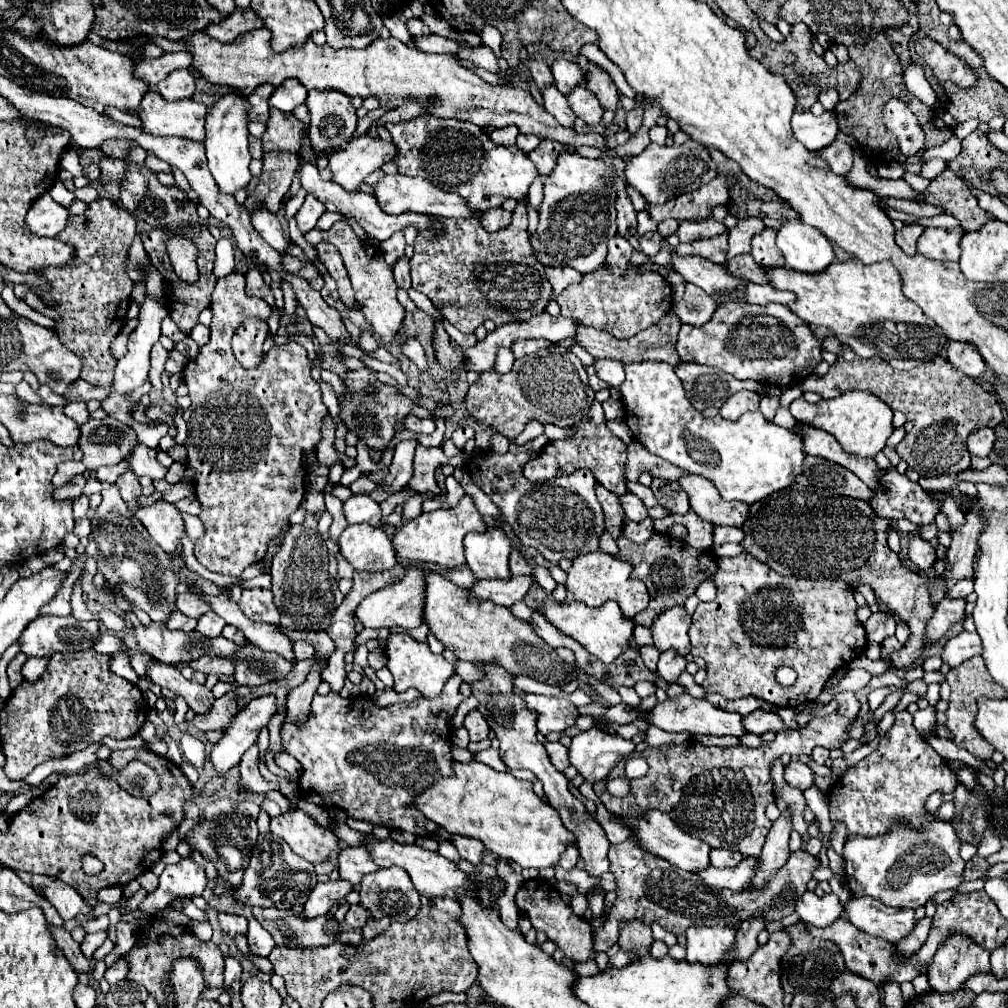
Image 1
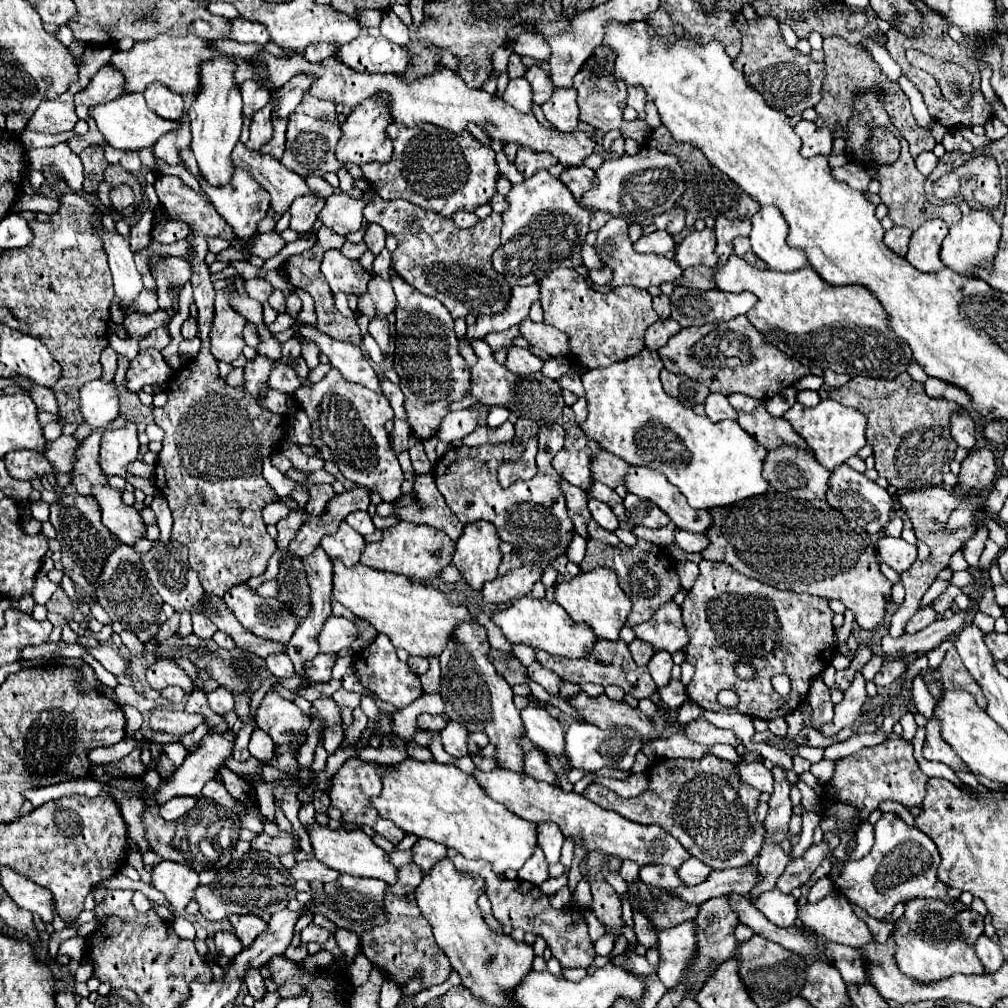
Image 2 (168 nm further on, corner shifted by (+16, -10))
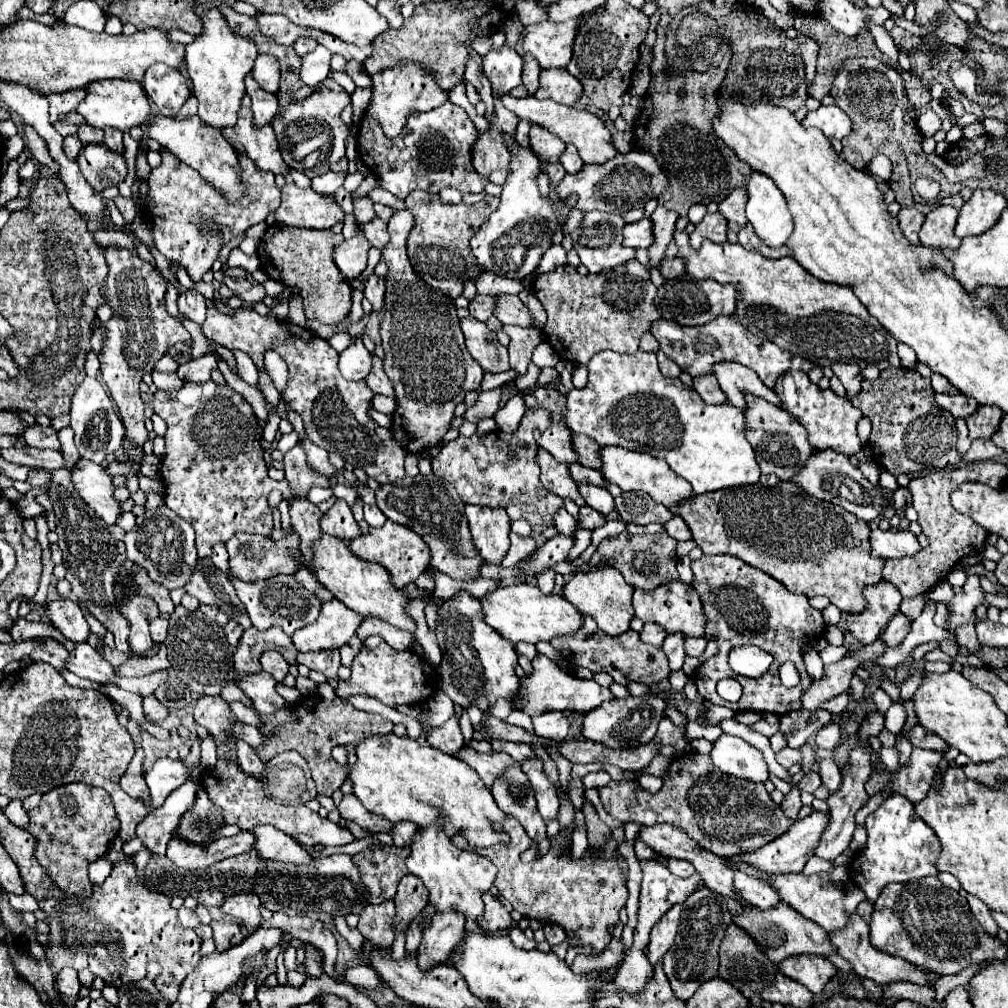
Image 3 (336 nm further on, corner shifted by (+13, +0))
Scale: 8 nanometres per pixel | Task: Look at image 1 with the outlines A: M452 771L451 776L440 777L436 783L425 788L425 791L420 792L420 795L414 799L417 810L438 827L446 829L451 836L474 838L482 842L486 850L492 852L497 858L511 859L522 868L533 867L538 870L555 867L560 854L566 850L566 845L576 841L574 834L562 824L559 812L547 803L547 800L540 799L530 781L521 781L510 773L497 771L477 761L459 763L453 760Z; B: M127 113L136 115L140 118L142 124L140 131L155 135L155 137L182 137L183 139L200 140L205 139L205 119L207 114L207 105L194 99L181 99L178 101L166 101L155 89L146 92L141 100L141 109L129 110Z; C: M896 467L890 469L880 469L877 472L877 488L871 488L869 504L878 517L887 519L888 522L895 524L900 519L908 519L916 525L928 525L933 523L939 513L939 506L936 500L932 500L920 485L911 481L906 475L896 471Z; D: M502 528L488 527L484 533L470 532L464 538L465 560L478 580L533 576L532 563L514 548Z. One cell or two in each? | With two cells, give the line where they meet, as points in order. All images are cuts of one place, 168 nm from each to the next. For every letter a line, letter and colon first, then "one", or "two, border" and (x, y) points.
A: one
B: one
C: one
D: two, border (513, 547), (508, 555), (508, 568), (512, 575)

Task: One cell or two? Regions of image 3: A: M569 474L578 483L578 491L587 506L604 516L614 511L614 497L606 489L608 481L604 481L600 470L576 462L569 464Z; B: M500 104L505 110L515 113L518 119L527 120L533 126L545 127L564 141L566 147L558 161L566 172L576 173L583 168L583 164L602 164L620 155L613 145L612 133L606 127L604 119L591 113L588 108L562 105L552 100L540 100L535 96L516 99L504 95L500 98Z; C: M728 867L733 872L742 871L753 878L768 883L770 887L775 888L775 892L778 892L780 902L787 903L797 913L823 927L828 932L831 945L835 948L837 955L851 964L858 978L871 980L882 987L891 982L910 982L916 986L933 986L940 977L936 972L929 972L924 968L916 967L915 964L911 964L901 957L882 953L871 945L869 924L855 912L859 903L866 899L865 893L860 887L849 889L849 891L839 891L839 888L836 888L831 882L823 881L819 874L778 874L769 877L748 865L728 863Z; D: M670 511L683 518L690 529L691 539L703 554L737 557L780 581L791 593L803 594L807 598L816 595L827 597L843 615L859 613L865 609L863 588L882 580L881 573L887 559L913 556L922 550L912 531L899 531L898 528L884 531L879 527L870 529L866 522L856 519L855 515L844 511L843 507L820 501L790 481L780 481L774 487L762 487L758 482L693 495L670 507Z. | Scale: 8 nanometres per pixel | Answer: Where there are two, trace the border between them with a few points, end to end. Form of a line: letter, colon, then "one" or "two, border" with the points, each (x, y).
A: two, border (578, 484), (586, 482), (605, 487)
B: two, border (566, 144), (570, 142), (575, 147), (583, 163)
C: two, border (855, 913), (849, 916), (849, 920), (844, 926), (828, 932)
D: two, border (872, 529), (868, 537), (870, 553), (884, 561)

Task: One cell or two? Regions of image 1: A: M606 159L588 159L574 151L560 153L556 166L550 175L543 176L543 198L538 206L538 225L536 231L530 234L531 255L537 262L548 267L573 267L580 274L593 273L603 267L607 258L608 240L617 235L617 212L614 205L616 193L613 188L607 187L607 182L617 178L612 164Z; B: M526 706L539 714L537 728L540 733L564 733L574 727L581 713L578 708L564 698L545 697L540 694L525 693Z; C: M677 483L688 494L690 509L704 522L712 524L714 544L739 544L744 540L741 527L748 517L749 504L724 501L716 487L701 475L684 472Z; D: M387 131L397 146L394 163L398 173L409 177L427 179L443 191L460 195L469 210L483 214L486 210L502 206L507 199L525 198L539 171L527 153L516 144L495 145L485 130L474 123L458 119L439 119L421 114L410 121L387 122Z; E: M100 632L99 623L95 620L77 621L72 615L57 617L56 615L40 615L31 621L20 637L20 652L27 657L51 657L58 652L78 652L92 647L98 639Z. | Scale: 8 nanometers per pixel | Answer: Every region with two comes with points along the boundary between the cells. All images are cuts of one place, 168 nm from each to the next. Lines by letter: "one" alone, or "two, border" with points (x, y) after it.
A: one
B: one
C: two, border (713, 526), (729, 525), (740, 528)
D: one
E: one

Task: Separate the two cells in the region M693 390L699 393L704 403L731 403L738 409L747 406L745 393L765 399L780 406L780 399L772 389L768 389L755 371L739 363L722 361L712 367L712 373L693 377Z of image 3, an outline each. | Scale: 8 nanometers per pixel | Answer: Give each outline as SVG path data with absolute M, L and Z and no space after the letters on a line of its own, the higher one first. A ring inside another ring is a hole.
M722 361L712 367L712 374L715 375L719 387L725 392L728 403L738 409L747 406L745 393L752 393L772 405L780 406L777 394L772 389L768 389L757 373L749 367L739 363Z
M707 373L700 377L693 377L693 390L699 393L703 398L704 403L721 404L728 402L725 392L719 387L715 375Z

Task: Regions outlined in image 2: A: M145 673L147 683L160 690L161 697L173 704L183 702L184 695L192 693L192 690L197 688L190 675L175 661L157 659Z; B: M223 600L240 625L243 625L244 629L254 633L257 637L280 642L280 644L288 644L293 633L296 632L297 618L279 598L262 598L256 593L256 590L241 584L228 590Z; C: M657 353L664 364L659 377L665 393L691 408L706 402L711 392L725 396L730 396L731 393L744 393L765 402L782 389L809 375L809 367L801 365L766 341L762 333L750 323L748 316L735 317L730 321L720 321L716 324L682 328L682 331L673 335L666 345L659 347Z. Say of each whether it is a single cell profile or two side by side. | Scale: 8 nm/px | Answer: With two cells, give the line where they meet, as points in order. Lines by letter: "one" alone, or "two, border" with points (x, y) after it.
A: two, border (160, 690), (167, 685), (176, 685), (187, 693)
B: one
C: two, border (663, 369), (665, 368), (676, 374), (690, 376), (705, 384), (711, 391)

